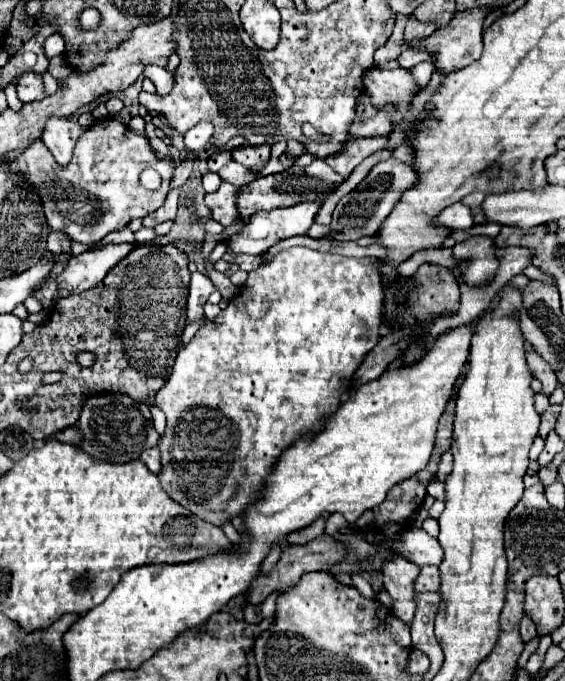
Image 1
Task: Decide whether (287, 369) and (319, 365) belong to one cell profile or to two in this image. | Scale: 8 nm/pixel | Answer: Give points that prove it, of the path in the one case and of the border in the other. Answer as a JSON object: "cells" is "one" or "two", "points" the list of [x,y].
{"cells":"one","points":[[300,362]]}

